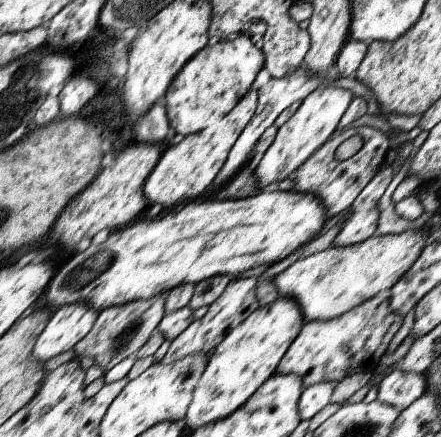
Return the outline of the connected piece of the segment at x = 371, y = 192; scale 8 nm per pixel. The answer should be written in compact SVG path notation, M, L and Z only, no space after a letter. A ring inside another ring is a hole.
M389 163L376 172L374 179L370 180L370 183L354 200L351 205L352 215L348 220L345 220L341 231L332 244L340 247L351 246L374 235L374 231L378 227L379 214L376 205L394 176L395 172Z

